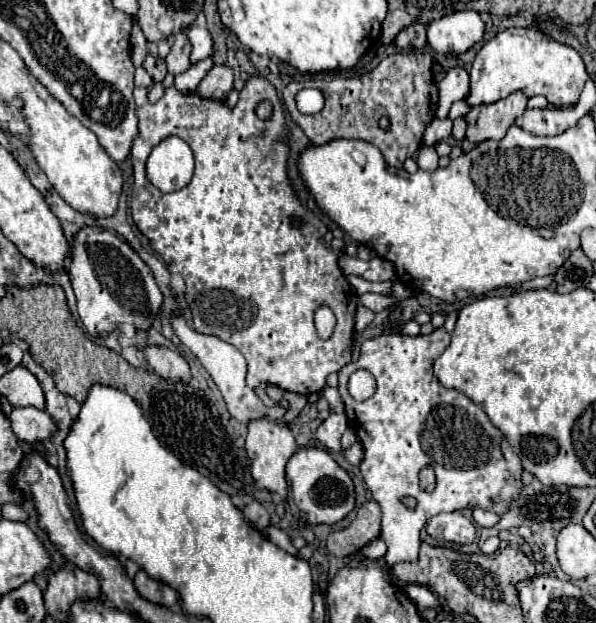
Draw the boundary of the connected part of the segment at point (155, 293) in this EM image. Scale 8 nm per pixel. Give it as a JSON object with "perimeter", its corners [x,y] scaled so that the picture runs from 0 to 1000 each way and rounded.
{"perimeter":[[[139,364],[119,400],[122,422],[116,445],[129,477],[129,499],[143,531],[153,541],[180,541],[206,518],[233,531],[257,525],[257,515],[273,496],[273,470],[240,416],[196,374],[166,371],[166,364]]]}

